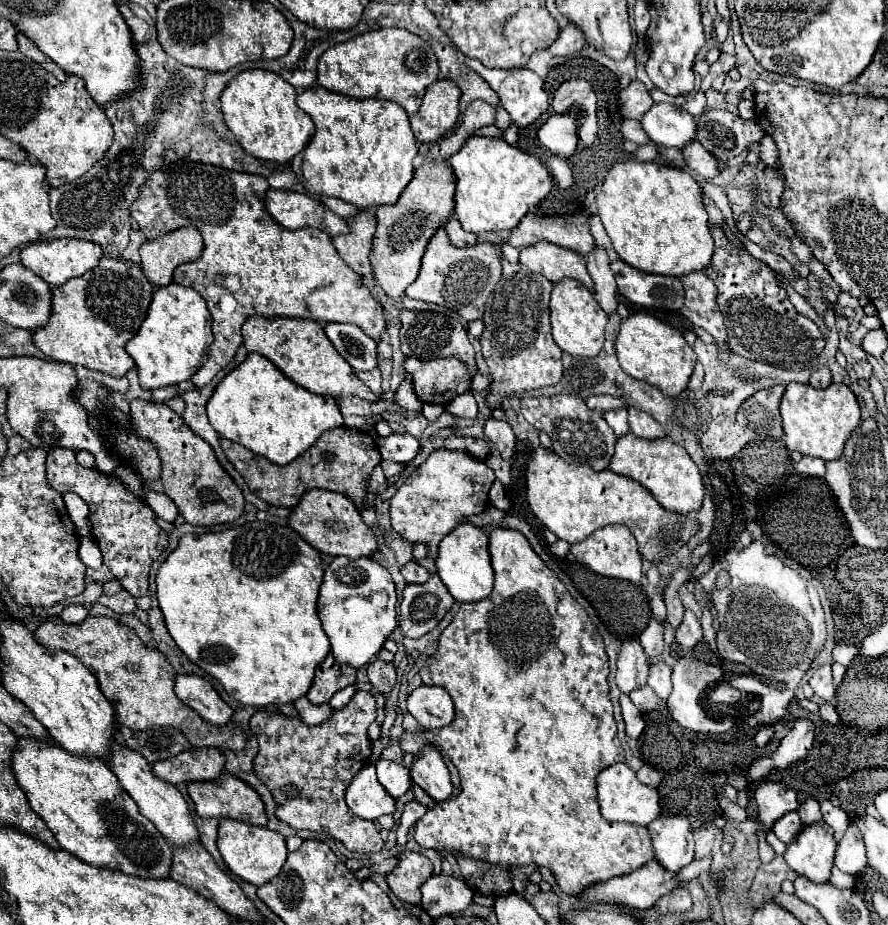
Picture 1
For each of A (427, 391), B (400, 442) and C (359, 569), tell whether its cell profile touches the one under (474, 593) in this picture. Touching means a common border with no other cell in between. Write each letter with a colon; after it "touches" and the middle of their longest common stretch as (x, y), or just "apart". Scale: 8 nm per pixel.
A: apart
B: apart
C: apart

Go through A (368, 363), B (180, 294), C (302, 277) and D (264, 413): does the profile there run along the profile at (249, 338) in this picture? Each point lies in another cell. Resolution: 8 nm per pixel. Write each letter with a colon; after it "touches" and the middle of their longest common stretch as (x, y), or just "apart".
A: touches (336, 348)
B: apart
C: touches (275, 316)
D: touches (289, 377)

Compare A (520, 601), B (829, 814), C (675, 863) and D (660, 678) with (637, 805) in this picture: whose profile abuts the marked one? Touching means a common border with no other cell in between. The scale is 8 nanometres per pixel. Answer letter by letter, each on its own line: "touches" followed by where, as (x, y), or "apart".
A: touches (598, 804)
B: apart
C: touches (652, 820)
D: apart

